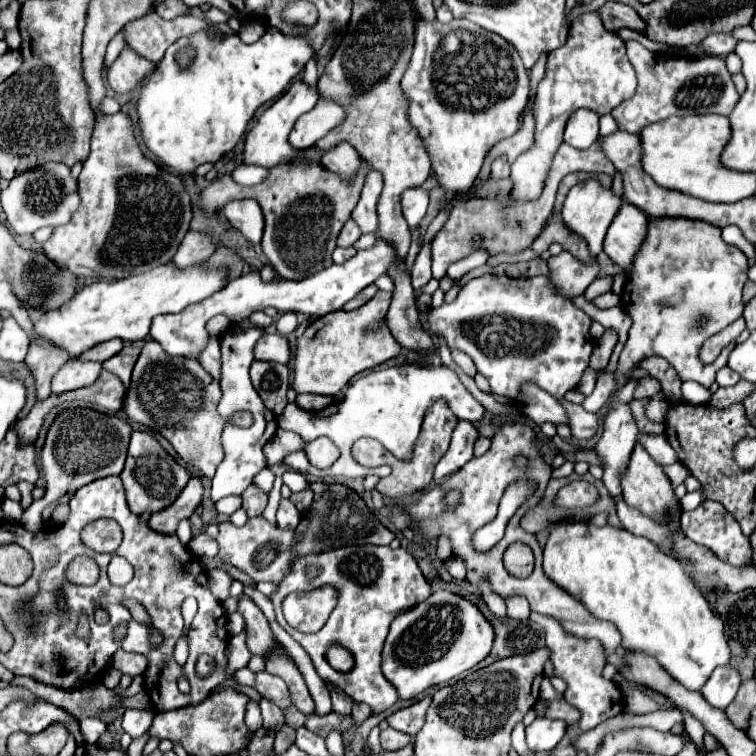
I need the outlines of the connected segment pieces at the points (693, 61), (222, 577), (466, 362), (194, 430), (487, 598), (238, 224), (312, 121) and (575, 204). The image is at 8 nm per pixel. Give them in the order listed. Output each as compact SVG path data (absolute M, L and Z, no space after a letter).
M628 40L628 58L638 76L636 94L624 100L612 110L612 116L620 130L638 134L644 126L666 120L668 116L690 116L690 114L720 114L728 116L738 102L738 94L732 82L732 74L726 70L720 56L704 58L670 58L652 54L642 44Z
M219 568L211 570L208 574L208 587L216 600L222 602L228 596L228 588L232 578Z
M454 350L452 352L452 358L454 358L454 362L468 374L468 376L474 376L476 374L476 368L474 368L474 362L464 354L464 352L460 352L460 350Z
M154 340L146 342L142 346L142 354L134 366L134 372L132 372L132 382L130 382L130 388L128 388L128 394L126 394L126 400L124 400L124 414L132 420L132 422L138 422L154 432L160 432L170 444L172 448L176 450L176 454L188 464L192 466L194 470L200 472L200 476L206 476L206 478L214 478L214 472L216 472L216 466L222 462L224 458L224 448L222 448L222 440L220 440L220 434L222 434L222 428L226 423L233 423L241 425L242 427L248 427L252 424L253 418L249 412L237 414L225 420L220 418L220 414L216 412L216 406L222 398L222 390L220 390L220 384L214 376L210 376L204 368L200 368L200 364L192 358L176 358L176 356L170 356L162 350L162 346Z
M482 580L482 582L480 582L480 588L482 588L482 596L484 596L484 602L488 604L490 612L492 612L494 616L506 616L506 604L504 604L504 598L500 598L498 594L494 594L494 592L490 590L488 580Z
M252 198L232 200L228 206L220 208L218 212L226 214L230 224L234 228L238 228L248 242L260 244L262 234L264 234L264 214L256 200L252 200Z
M320 98L318 104L312 108L312 112L302 114L302 118L294 124L290 134L290 144L298 150L312 148L330 130L340 126L344 122L344 116L346 110L342 104L330 98Z
M586 180L586 182L576 184L570 190L570 194L566 196L564 206L562 206L562 222L566 224L566 228L570 232L574 232L586 240L592 256L598 256L602 252L604 234L606 234L612 218L616 216L616 210L620 208L620 204L622 204L622 198L614 196L610 188L602 188L596 180Z

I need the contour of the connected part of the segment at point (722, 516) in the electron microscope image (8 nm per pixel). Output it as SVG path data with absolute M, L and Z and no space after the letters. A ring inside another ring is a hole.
M702 500L700 506L696 510L690 510L690 512L682 512L680 516L680 528L684 530L684 534L694 540L696 544L712 550L720 560L732 564L732 566L742 566L744 562L750 560L750 542L748 538L742 534L736 518L724 510L724 506L720 502L714 502L714 500Z

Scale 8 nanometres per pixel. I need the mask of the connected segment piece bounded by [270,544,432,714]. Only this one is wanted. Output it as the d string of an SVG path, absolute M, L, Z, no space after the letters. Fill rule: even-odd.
M342 546L334 550L326 550L320 554L306 554L296 556L292 560L290 572L280 582L278 590L272 594L272 604L276 608L276 618L280 626L298 642L304 646L304 650L310 654L316 672L320 678L326 678L334 684L338 684L352 700L364 702L372 708L372 714L380 714L388 710L396 700L398 694L392 690L392 684L380 674L380 650L384 646L384 638L388 634L392 618L396 614L406 612L414 608L416 604L424 602L432 594L430 584L426 582L424 574L420 572L416 560L404 550L392 550L390 546ZM306 564L318 564L322 566L322 574L316 580L308 580L304 576ZM320 586L332 586L338 592L338 604L332 610L326 626L318 630L316 634L302 634L296 632L292 626L286 624L282 614L282 600L290 592L310 592ZM330 644L340 644L354 656L354 666L350 672L338 672L334 670L326 660L326 650Z

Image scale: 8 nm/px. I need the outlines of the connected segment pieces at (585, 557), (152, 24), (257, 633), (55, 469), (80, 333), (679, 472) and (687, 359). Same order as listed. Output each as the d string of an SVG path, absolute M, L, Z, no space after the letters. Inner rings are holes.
M586 522L554 524L544 548L544 574L580 600L594 618L612 622L622 634L624 650L652 656L688 690L700 690L700 676L710 676L716 666L726 666L730 662L730 646L724 638L724 622L720 616L710 608L700 590L696 590L692 578L684 574L680 562L658 550L658 546L644 536L634 536L628 530L618 530L608 524L602 528Z
M154 12L140 20L128 22L124 26L124 36L132 50L136 50L142 58L156 64L160 62L160 58L172 42L176 42L182 36L190 36L202 28L214 30L210 24L206 24L204 18L194 18L188 14L178 16L174 20L164 20Z
M238 596L238 612L244 616L244 632L246 632L246 644L252 654L264 656L264 650L272 646L272 638L276 638L268 626L266 616L260 612L260 608L246 596Z
M90 408L64 410L50 426L44 448L40 452L42 468L44 468L46 482L48 482L46 494L42 500L36 500L22 514L20 524L30 532L40 532L42 530L40 516L48 504L58 502L58 498L64 494L74 494L78 488L82 488L98 478L106 478L110 474L118 476L124 468L124 462L126 462L130 434L132 434L132 426L118 416L100 414L100 412L90 410Z
M164 264L138 276L128 276L114 282L100 280L80 288L74 298L60 308L42 312L40 318L34 320L34 336L42 342L66 350L70 360L78 360L82 352L112 338L138 342L148 336L154 316L180 312L190 304L202 302L204 298L224 288L226 274L226 270L204 270L202 266L180 270L172 264Z
M674 464L674 466L664 466L664 474L672 482L672 486L680 486L690 476L690 470L684 464Z
M652 218L648 222L648 232L644 238L644 244L636 252L636 258L632 260L630 274L626 276L626 284L622 290L622 306L632 316L634 324L630 328L628 342L624 344L624 350L618 360L618 368L614 372L616 390L624 388L630 372L640 366L640 362L648 356L661 356L672 364L680 376L680 380L694 380L702 386L710 388L716 380L716 372L726 366L730 352L734 350L736 342L730 342L726 350L716 358L712 366L702 366L698 360L698 350L702 342L716 332L724 330L728 324L732 324L736 318L742 316L744 302L742 302L742 286L748 280L748 258L742 250L736 246L730 246L722 240L720 228L712 226L702 220L690 220L690 218Z

